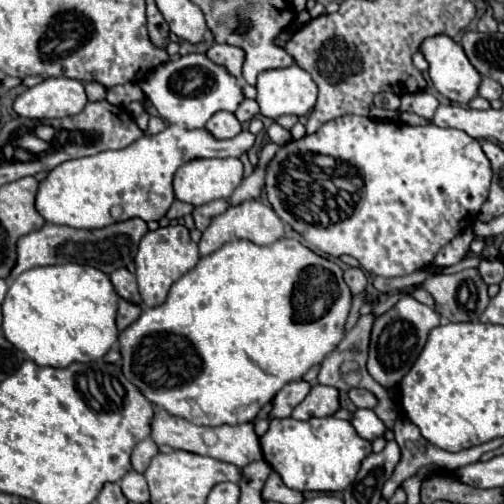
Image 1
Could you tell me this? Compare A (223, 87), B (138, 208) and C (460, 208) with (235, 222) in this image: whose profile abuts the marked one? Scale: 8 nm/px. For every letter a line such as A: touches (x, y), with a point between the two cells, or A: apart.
A: apart
B: apart
C: touches (277, 215)

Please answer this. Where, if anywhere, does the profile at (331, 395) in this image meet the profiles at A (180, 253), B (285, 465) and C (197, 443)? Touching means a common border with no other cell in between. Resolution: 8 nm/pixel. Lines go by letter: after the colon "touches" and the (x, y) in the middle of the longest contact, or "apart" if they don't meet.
A: apart
B: touches (310, 417)
C: apart

